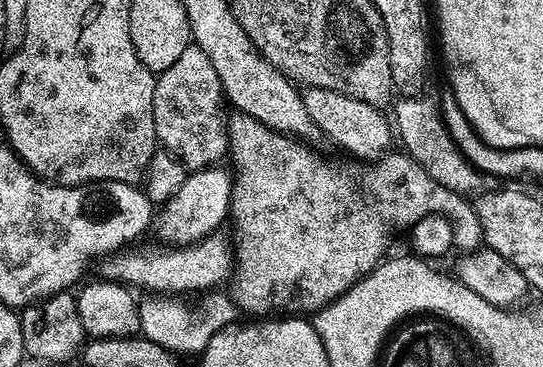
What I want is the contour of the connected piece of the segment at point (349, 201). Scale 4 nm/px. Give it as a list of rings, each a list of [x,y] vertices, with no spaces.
[[[235,113],[226,120],[227,128],[227,149],[229,160],[235,166],[231,181],[231,209],[229,212],[229,223],[235,226],[235,247],[233,243],[233,274],[230,276],[229,294],[235,301],[236,308],[240,312],[248,311],[251,317],[303,317],[308,313],[320,311],[325,305],[329,305],[337,297],[341,297],[359,279],[364,279],[371,274],[380,263],[383,262],[387,251],[391,247],[391,242],[395,239],[398,231],[406,232],[414,223],[421,221],[421,217],[430,215],[443,215],[445,221],[449,221],[451,232],[453,233],[453,244],[460,252],[476,250],[483,243],[483,230],[481,223],[475,212],[474,202],[466,194],[445,189],[421,165],[417,165],[414,159],[406,153],[399,155],[384,154],[370,164],[368,171],[359,172],[357,168],[350,167],[347,163],[326,163],[317,152],[306,142],[298,138],[283,135],[280,131],[266,127],[261,121],[242,113]]]

